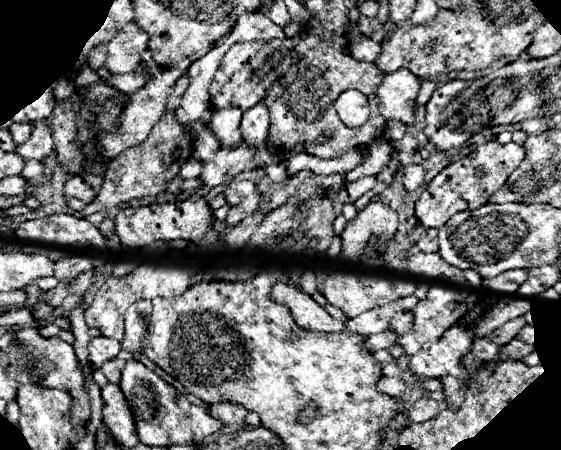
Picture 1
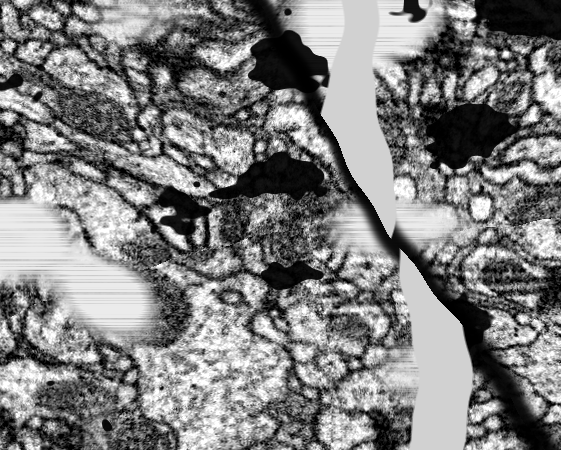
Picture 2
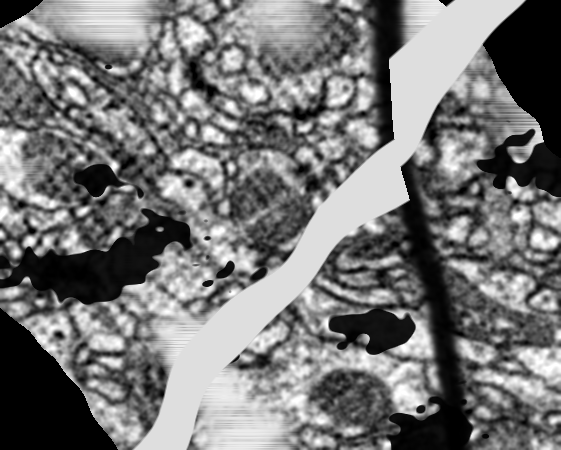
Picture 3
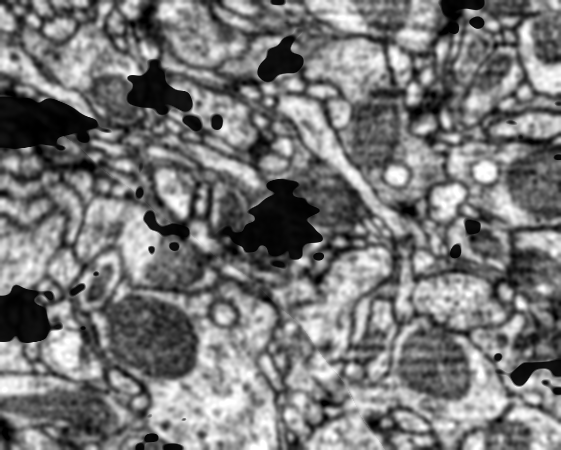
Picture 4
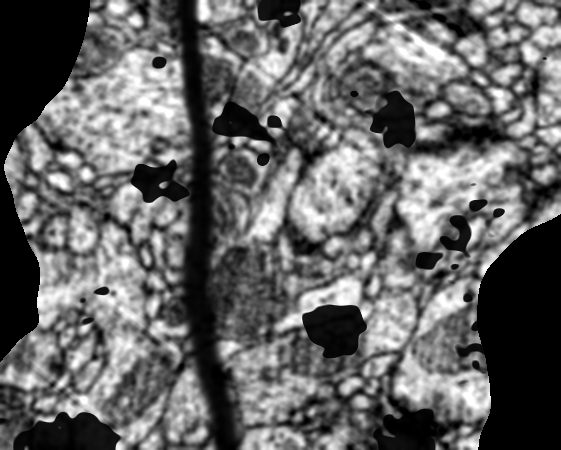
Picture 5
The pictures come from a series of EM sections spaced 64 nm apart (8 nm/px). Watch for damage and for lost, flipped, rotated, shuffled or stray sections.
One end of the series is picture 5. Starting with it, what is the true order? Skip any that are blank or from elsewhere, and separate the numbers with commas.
5, 4, 2, 1, 3

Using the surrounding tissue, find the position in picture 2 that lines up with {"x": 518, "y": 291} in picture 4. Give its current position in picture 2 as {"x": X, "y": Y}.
{"x": 535, "y": 320}

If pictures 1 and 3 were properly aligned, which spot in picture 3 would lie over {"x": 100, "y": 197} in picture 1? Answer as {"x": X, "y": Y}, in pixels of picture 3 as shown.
{"x": 445, "y": 228}

